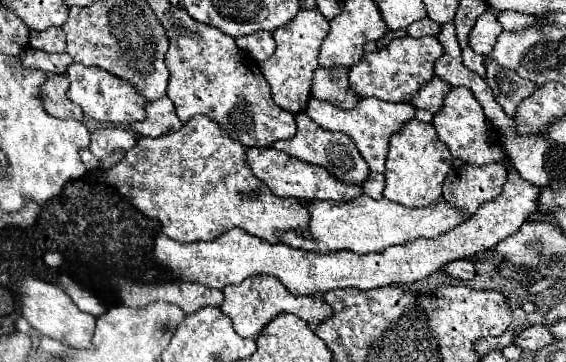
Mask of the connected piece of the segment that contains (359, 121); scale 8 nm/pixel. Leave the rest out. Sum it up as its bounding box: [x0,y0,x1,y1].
[305,98,415,172]

